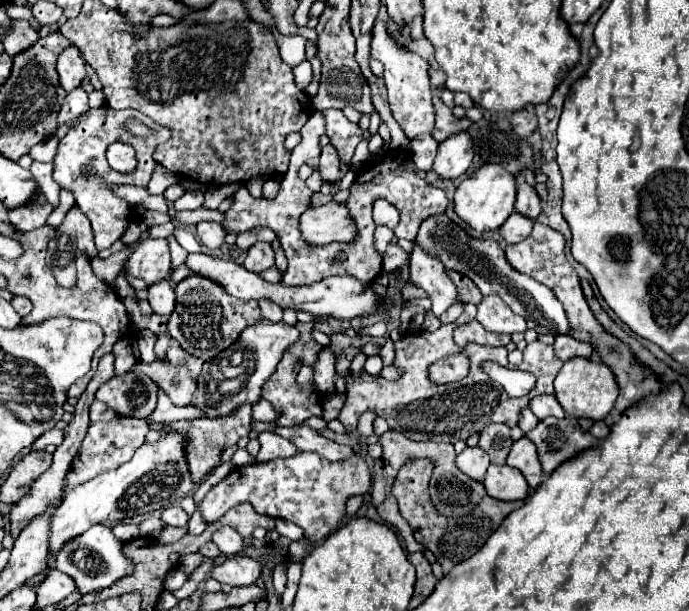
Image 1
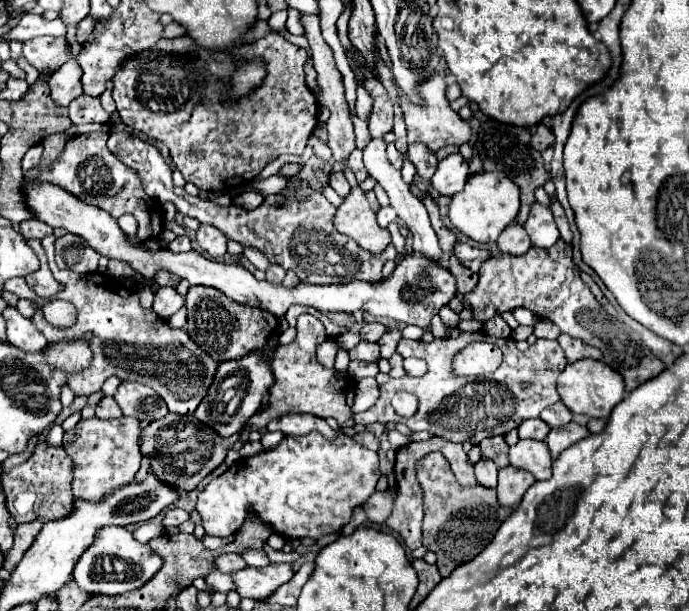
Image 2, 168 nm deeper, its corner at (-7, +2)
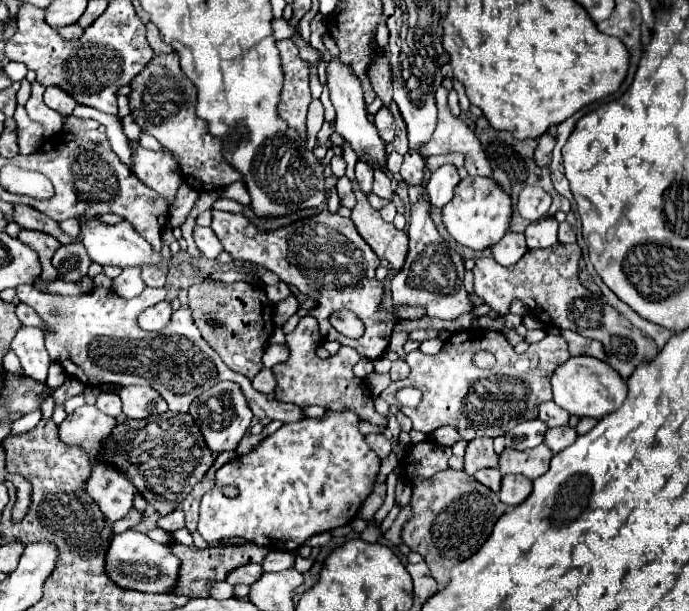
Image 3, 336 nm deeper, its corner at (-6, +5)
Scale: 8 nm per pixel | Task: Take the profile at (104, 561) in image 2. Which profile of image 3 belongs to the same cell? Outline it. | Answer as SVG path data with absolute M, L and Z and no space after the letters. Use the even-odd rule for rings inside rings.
M125 530L121 534L115 534L105 554L105 572L123 590L165 594L175 586L177 570L179 558L169 550L169 546L157 544L147 534L141 534L137 530Z

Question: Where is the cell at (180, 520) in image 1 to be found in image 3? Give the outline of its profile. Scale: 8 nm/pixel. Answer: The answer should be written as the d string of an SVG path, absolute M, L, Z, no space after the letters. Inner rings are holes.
M173 510L167 516L161 516L157 520L157 526L167 530L167 532L175 532L177 528L183 528L183 524L185 524L185 516L183 516L181 510Z

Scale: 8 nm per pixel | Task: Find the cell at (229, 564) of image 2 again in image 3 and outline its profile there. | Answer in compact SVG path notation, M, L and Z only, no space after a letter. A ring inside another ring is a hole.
M249 564L249 566L241 566L241 568L233 570L233 574L229 574L227 582L229 584L253 584L261 574L263 574L261 564Z

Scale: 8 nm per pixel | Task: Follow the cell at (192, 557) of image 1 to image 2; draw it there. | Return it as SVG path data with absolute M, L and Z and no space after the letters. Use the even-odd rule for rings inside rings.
M214 571L210 577L206 577L206 583L212 585L216 591L220 593L230 593L230 591L236 591L236 585L232 581L232 577L226 577L224 573L220 571Z

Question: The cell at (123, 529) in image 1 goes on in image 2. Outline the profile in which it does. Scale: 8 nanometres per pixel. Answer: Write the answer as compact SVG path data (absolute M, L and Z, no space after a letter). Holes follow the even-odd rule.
M144 521L136 531L134 531L134 537L140 541L140 543L148 543L150 539L158 537L158 535L164 535L166 529L154 521Z

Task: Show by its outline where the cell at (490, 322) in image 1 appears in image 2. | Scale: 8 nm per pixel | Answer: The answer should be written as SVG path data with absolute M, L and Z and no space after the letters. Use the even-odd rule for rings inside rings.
M562 239L548 249L530 247L530 251L522 257L492 255L480 267L478 285L464 295L464 299L472 303L474 319L478 321L488 321L494 315L514 311L516 307L526 307L534 315L550 319L562 333L598 347L604 353L604 363L620 371L624 377L626 391L636 389L666 369L664 363L642 343L636 331L622 321L616 321L602 309L592 291L580 279L580 269L572 259L572 247Z

